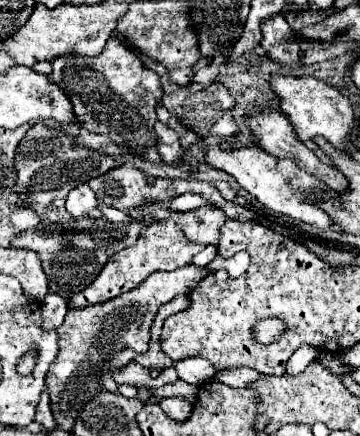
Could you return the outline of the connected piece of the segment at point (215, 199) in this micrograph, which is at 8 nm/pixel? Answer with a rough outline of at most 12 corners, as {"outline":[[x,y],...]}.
{"outline":[[123,163],[91,179],[99,205],[131,209],[187,191],[227,207],[197,179],[151,179]]}

